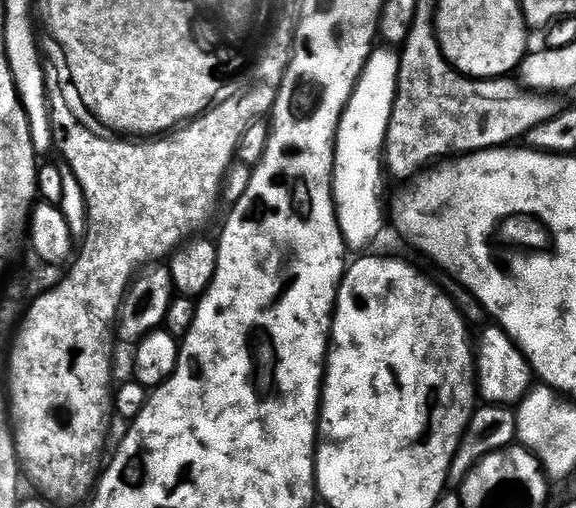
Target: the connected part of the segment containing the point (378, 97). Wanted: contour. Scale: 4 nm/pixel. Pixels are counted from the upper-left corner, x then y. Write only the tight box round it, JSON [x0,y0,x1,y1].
[334,48,400,252]

